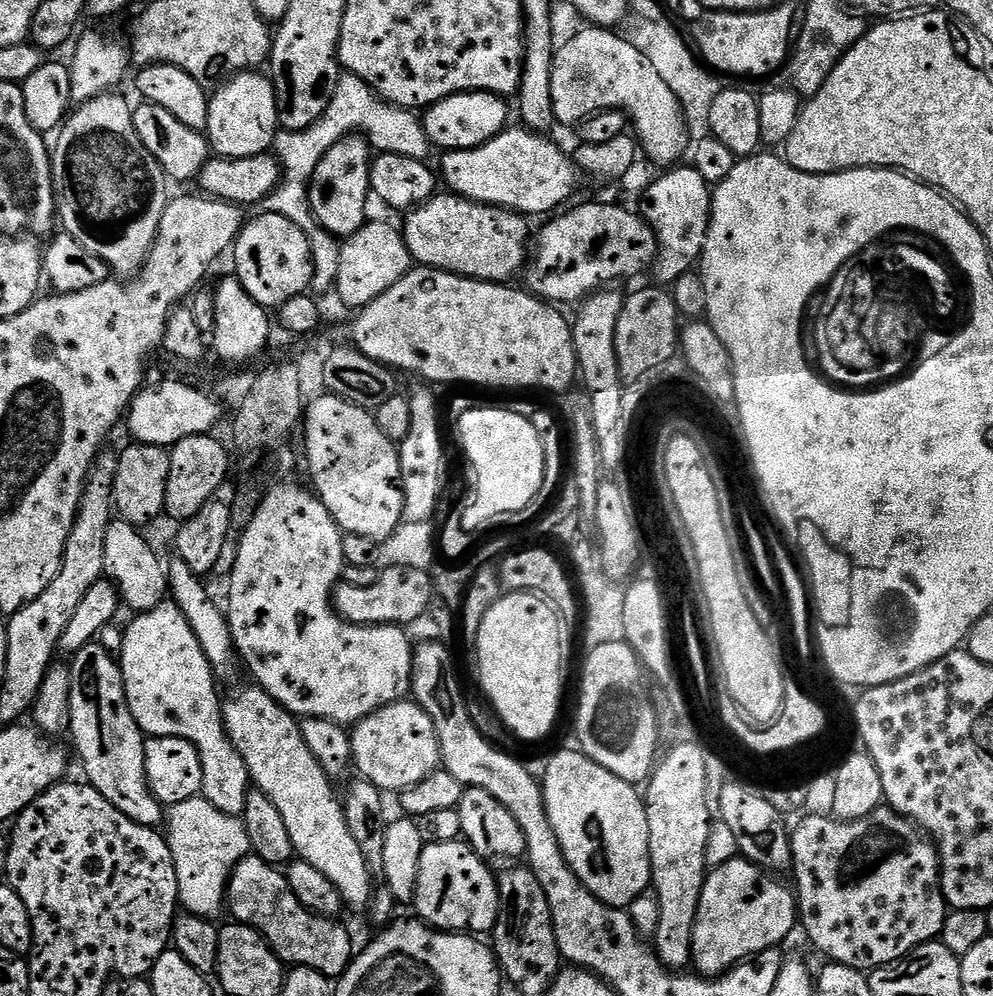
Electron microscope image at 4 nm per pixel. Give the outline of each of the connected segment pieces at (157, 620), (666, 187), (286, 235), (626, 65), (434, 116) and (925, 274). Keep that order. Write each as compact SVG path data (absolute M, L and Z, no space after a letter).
M171 602L159 604L154 610L141 612L131 618L132 625L124 632L120 656L118 652L118 663L124 676L128 705L138 726L148 736L173 736L194 745L200 751L204 767L204 799L218 806L222 814L243 817L250 787L248 767L246 762L242 762L242 754L238 754L228 736L224 725L222 696L216 693L218 681L212 675L210 662L206 662L206 654L202 654L202 646L198 646L194 630L190 630L190 622L186 622L180 607Z
M676 166L665 172L668 173L657 175L645 190L642 217L656 236L656 256L650 272L656 275L657 285L671 286L682 274L697 267L704 252L708 222L712 218L713 189L694 167Z
M265 212L257 215L257 220L252 220L243 225L239 236L236 237L234 253L236 252L235 279L240 281L241 286L266 310L279 309L280 305L290 302L290 298L303 296L309 291L312 283L312 251L306 234L290 218L282 218L273 212Z
M584 26L576 38L571 39L571 41L567 43L567 45L563 48L555 50L552 66L553 114L555 119L559 121L560 124L573 124L573 126L576 126L579 125L581 121L587 120L589 117L596 115L596 113L606 112L609 110L619 110L623 112L624 115L626 115L627 119L630 121L631 127L636 127L636 132L634 131L635 139L638 141L643 155L645 152L646 155L644 156L647 157L647 159L651 161L653 165L675 165L677 161L681 159L683 151L686 150L690 145L688 137L688 122L685 119L685 112L680 103L680 100L675 96L670 86L668 86L666 82L662 80L662 77L658 74L658 71L654 70L654 67L651 66L649 59L636 49L635 43L633 43L631 39L623 40L622 37L615 36L616 34L617 33L615 31L606 28Z
M459 92L428 105L423 109L422 119L429 145L436 147L437 144L440 150L482 146L509 127L508 104L505 97L496 96L493 92Z
M906 224L902 228L902 236L896 230L892 230L892 232L877 233L874 240L876 242L870 244L860 254L852 252L852 255L846 256L842 260L842 270L834 278L824 280L824 298L820 300L822 308L820 316L802 318L802 326L798 322L799 357L804 361L809 376L816 379L816 384L824 384L827 392L836 392L842 398L875 398L885 390L908 384L916 372L920 372L920 368L925 368L929 362L935 362L937 358L942 358L942 354L948 354L953 346L958 346L960 336L965 336L968 328L974 326L976 317L976 288L972 288L972 276L968 276L964 264L956 259L956 253L953 253L944 242L928 240L928 234L923 232L922 228Z

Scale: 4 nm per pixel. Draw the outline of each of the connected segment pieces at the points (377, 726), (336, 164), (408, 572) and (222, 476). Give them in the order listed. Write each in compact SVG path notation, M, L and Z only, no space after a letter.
M401 698L392 704L374 710L374 714L362 718L354 725L350 735L352 737L352 763L355 771L360 771L357 773L363 779L378 786L385 794L405 792L407 788L422 782L422 778L426 778L431 772L435 772L441 767L440 743L438 734L434 730L434 722L430 718L430 714L426 714L426 710L422 710L422 706L417 704L415 699Z
M353 134L330 146L326 158L318 162L318 170L314 170L312 183L308 185L308 201L314 218L331 236L347 238L365 224L367 216L364 215L370 201L368 169L373 159L374 152L368 141L363 135Z
M385 568L373 584L341 582L332 592L332 606L348 624L361 626L408 626L429 611L434 585L427 571L414 568Z
M215 435L191 436L182 438L182 442L172 445L170 449L170 478L166 482L164 512L175 522L194 518L206 502L229 479L228 452L215 440Z

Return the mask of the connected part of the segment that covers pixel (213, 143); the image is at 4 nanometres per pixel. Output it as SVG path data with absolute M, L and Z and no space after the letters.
M259 71L239 72L231 80L225 80L211 93L208 102L208 131L206 133L211 151L217 157L237 160L250 158L273 147L280 119L276 109L276 92L272 88L272 81L267 75L259 76Z

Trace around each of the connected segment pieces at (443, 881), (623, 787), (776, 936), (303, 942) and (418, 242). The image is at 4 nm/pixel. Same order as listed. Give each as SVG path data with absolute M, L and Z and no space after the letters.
M451 840L437 844L425 844L422 862L418 866L418 890L414 901L415 915L423 923L453 934L488 934L496 927L500 909L500 892L496 889L496 876L489 866L467 842Z
M573 750L573 752L560 752L556 757L551 757L551 759L548 760L548 769L544 771L542 777L542 787L544 789L544 801L546 802L546 814L550 814L550 826L554 826L554 834L558 838L558 846L562 846L562 855L566 858L570 870L574 870L576 877L578 877L602 903L608 904L612 908L627 909L642 893L649 891L650 885L652 884L652 872L650 838L648 837L647 830L647 810L645 808L645 797L641 795L633 785L627 784L622 778L618 778L614 774L610 774L610 770L598 766L598 762L594 762L591 758L584 755L583 752Z
M735 859L726 861L721 868L713 867L707 873L704 889L701 890L696 924L693 926L691 963L695 971L705 978L723 976L729 968L735 968L737 964L759 956L768 948L783 945L783 940L791 934L792 927L796 924L796 900L780 878L748 860Z
M250 854L239 860L228 879L226 908L233 921L250 926L267 940L285 965L318 970L323 976L339 978L354 959L344 922L312 912L288 888L287 875L279 867Z
M437 194L403 217L402 235L413 261L417 265L436 268L440 272L453 272L456 276L470 280L486 280L493 284L515 281L512 279L519 272L521 275L528 258L525 243L528 240L529 221L521 213L511 212L509 208L495 208L492 204L479 204L465 196L447 195Z

